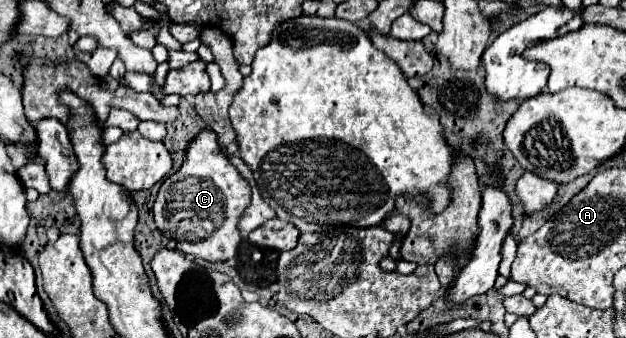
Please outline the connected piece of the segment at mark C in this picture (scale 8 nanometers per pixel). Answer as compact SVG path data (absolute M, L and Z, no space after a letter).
M202 130L202 134L190 142L180 170L170 174L160 186L152 212L158 230L168 234L168 248L178 248L206 262L224 262L236 256L236 248L242 242L236 224L248 204L250 184L230 164L214 132Z

